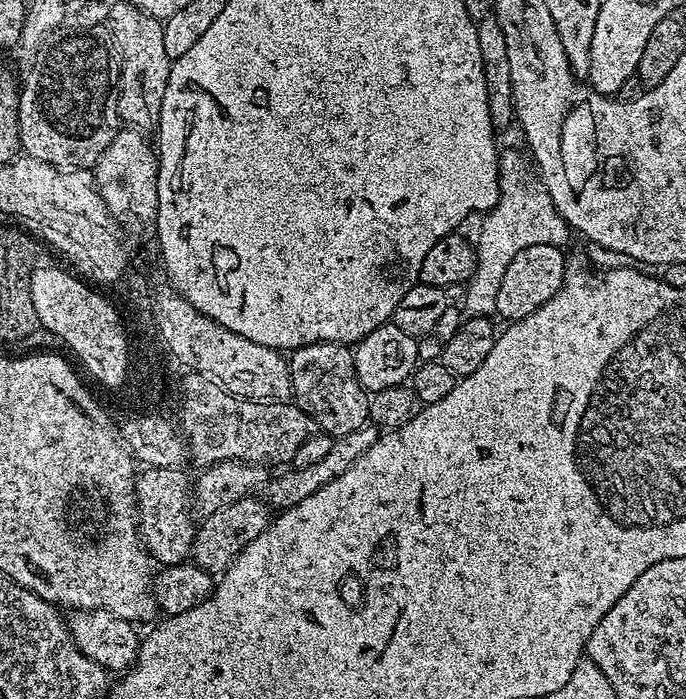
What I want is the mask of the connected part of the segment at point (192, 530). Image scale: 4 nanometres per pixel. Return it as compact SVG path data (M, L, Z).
M150 468L142 472L142 539L157 565L185 563L192 555L197 525L192 524L190 476L184 468Z

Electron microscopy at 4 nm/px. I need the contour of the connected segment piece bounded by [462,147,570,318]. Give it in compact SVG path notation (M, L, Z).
M516 148L499 149L498 178L500 179L500 197L494 207L483 217L484 225L480 228L480 237L475 237L476 269L468 279L464 292L462 308L468 316L496 316L498 306L498 290L502 286L502 278L510 262L518 255L518 250L526 250L526 246L542 246L549 244L555 248L567 245L570 229L539 179L530 171L529 161L525 153Z

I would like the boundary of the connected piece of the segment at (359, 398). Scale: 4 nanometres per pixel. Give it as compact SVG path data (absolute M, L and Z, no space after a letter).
M322 342L297 348L287 357L292 400L312 419L319 431L333 438L351 434L353 430L369 423L369 393L358 382L352 353L349 345Z

